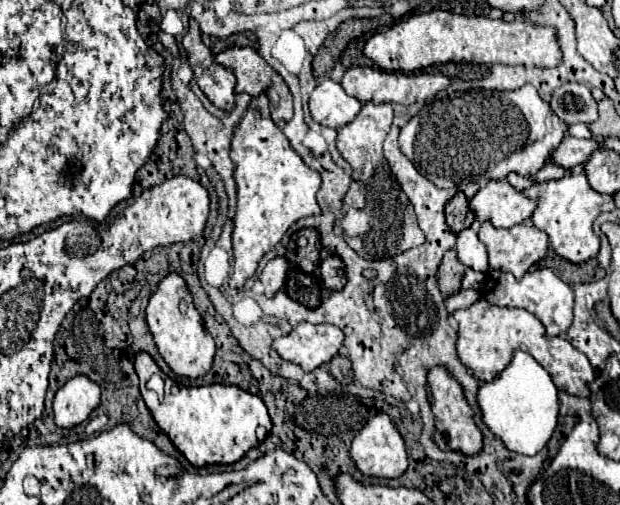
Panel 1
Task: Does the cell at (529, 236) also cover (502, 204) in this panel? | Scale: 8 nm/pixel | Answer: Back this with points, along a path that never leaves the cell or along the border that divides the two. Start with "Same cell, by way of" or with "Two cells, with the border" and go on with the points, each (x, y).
Two cells, with the border (480, 223), (483, 223), (484, 221), (491, 221), (495, 228), (511, 228), (511, 226), (514, 226), (515, 224), (521, 224), (521, 222), (531, 220)

